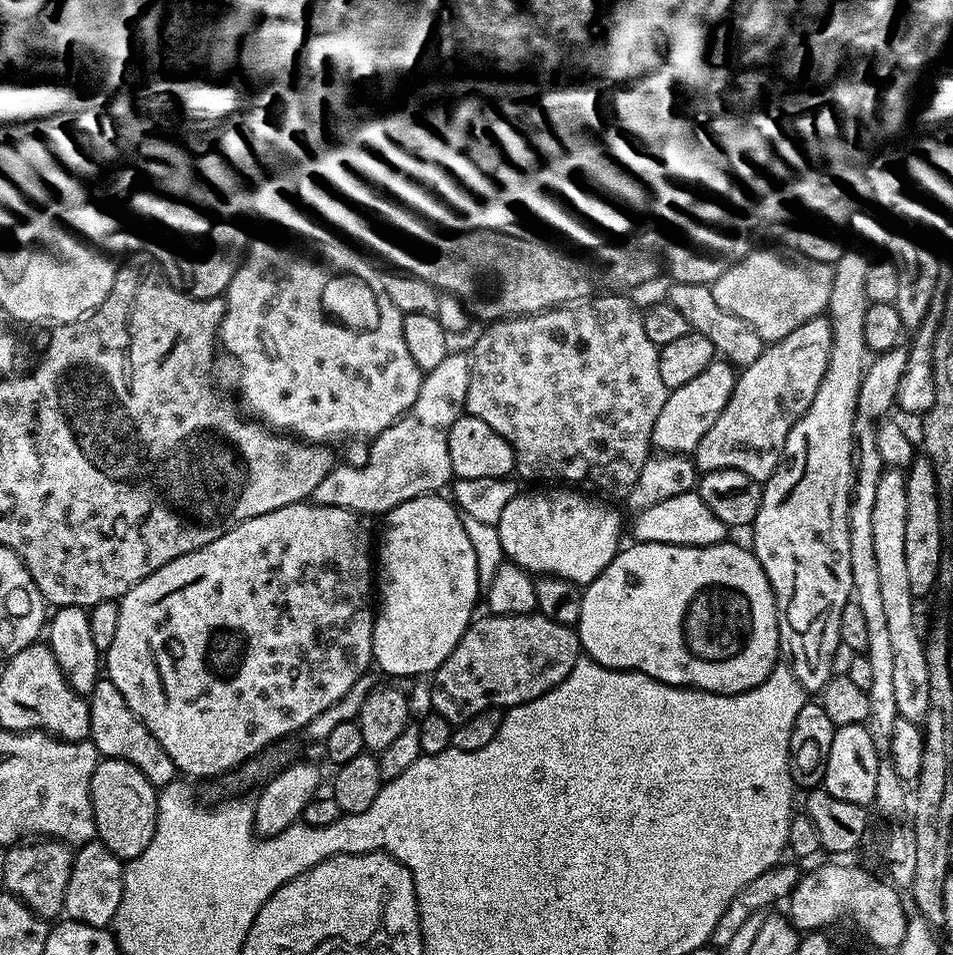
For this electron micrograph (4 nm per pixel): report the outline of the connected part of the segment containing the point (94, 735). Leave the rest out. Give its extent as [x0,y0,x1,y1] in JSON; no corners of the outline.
[86,679,178,790]

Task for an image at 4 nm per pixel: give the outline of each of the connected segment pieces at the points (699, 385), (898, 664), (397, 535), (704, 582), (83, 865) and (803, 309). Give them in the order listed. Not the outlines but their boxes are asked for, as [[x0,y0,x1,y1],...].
[[653,358,737,453],[871,467,930,725],[372,495,480,676],[578,542,781,696],[63,842,124,928],[710,247,834,342]]

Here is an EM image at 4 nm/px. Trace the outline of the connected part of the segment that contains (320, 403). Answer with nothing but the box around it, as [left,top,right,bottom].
[218,234,422,464]

